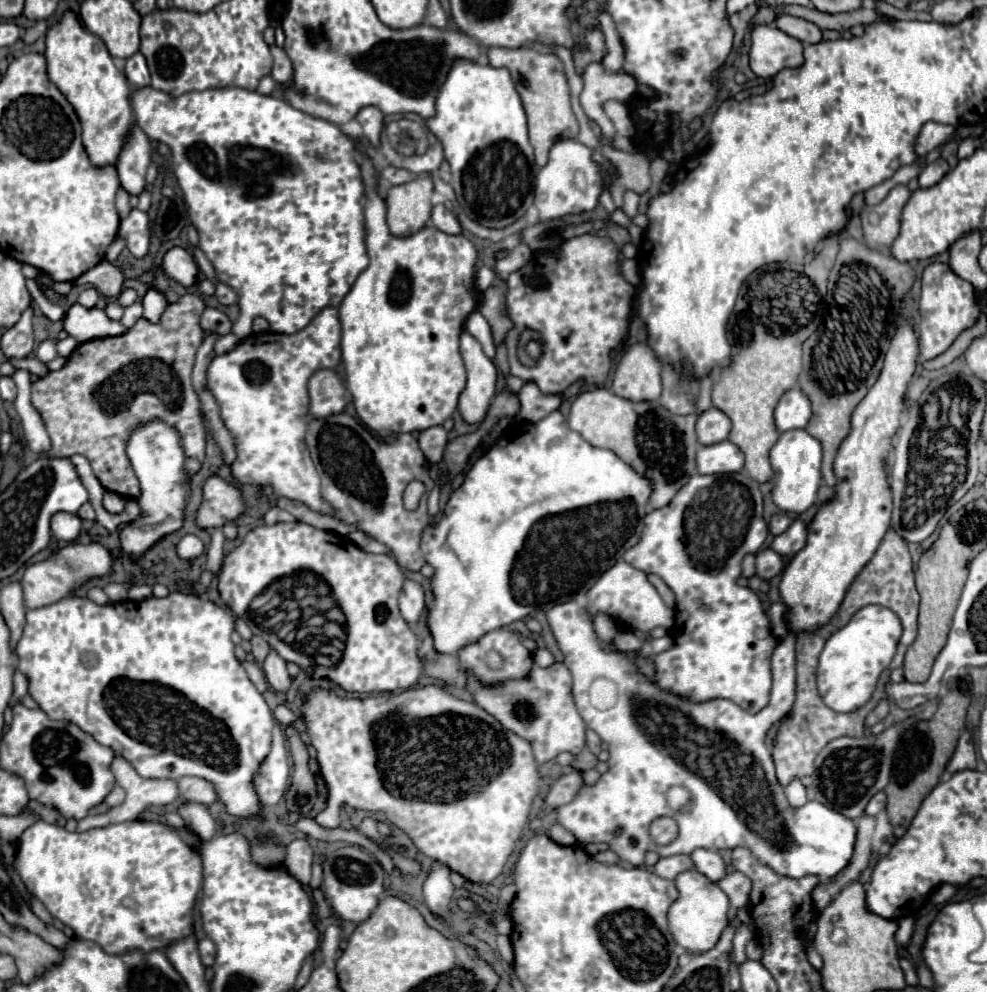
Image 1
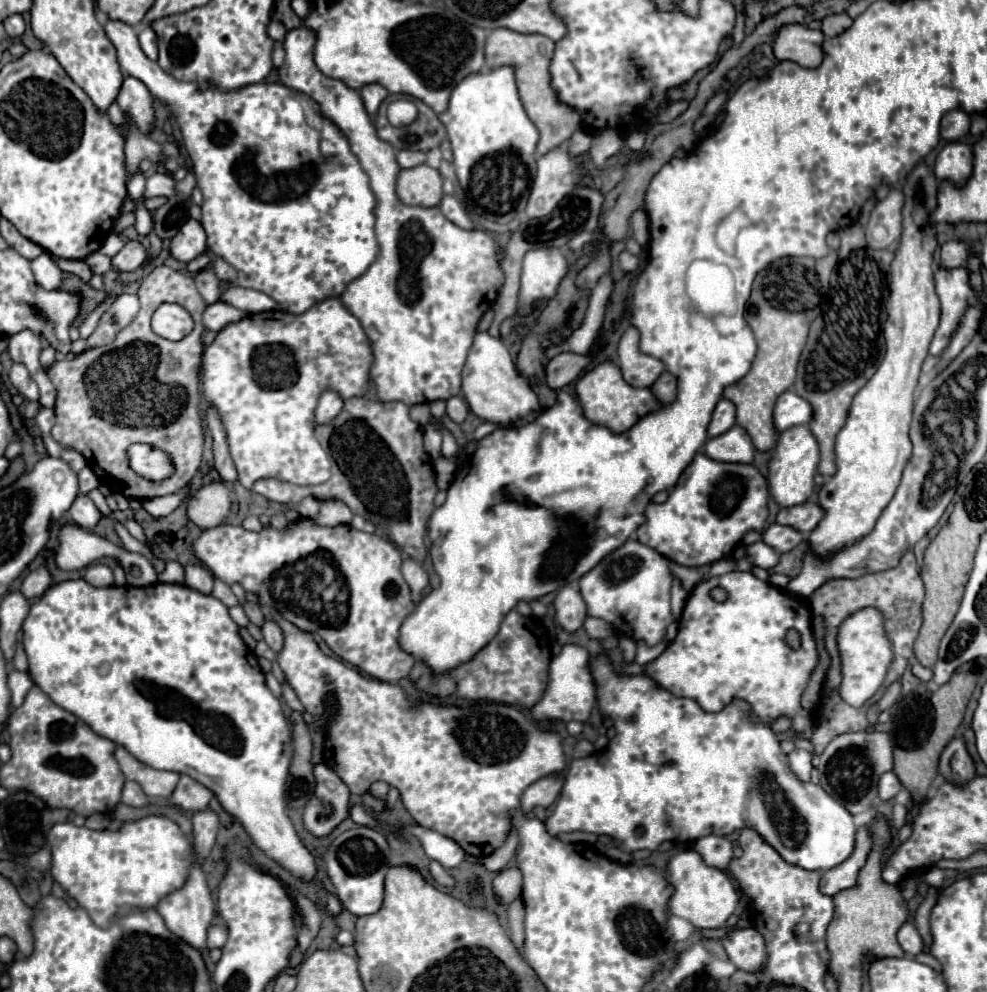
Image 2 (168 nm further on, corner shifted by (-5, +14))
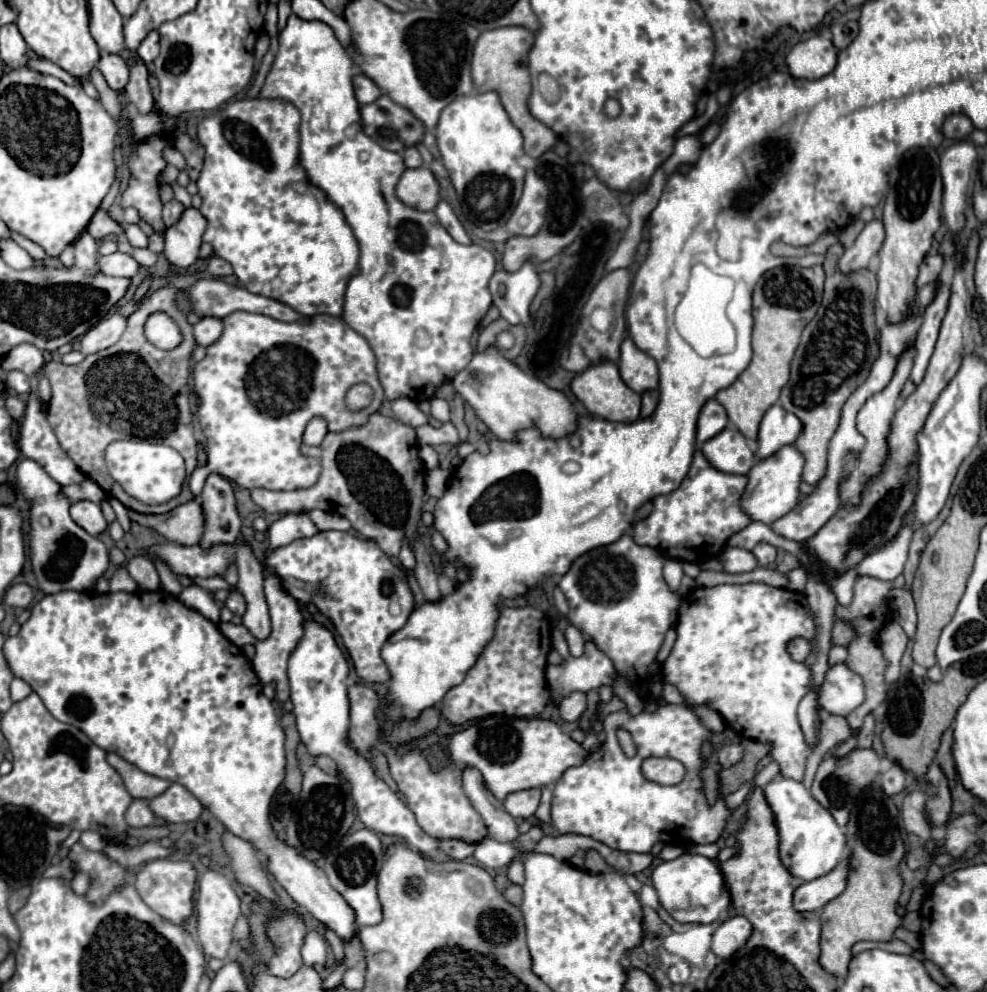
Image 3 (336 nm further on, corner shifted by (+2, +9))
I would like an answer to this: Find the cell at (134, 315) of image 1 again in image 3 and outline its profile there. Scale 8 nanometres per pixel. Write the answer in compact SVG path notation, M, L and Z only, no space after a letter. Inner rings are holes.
M108 313L84 333L80 351L84 355L92 355L102 349L108 349L122 337L124 329L126 329L126 317L120 313Z

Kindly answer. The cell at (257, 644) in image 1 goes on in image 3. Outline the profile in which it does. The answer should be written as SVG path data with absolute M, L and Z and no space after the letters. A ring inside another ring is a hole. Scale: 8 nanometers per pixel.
M232 591L230 597L226 599L226 607L228 607L232 613L236 613L236 615L244 615L244 613L246 613L246 601L244 601L244 597L242 597L240 593L236 593L236 591Z

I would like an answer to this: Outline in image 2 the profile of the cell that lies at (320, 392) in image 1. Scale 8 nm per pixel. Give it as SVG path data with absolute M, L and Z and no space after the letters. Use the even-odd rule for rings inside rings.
M323 392L315 410L315 424L327 424L331 420L335 420L335 416L341 412L343 408L343 400L337 392Z

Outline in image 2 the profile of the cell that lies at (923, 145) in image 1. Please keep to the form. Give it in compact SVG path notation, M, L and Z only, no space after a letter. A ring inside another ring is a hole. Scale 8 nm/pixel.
M953 110L943 116L941 120L941 138L951 142L951 140L961 140L969 134L971 126L971 116L963 110Z

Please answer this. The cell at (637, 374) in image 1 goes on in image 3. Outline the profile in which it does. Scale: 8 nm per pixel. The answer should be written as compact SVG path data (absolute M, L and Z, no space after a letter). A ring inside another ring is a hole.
M630 337L622 341L620 347L620 361L618 369L622 375L622 381L634 389L634 391L650 391L658 387L658 367L652 357L648 357L644 351L636 349Z

